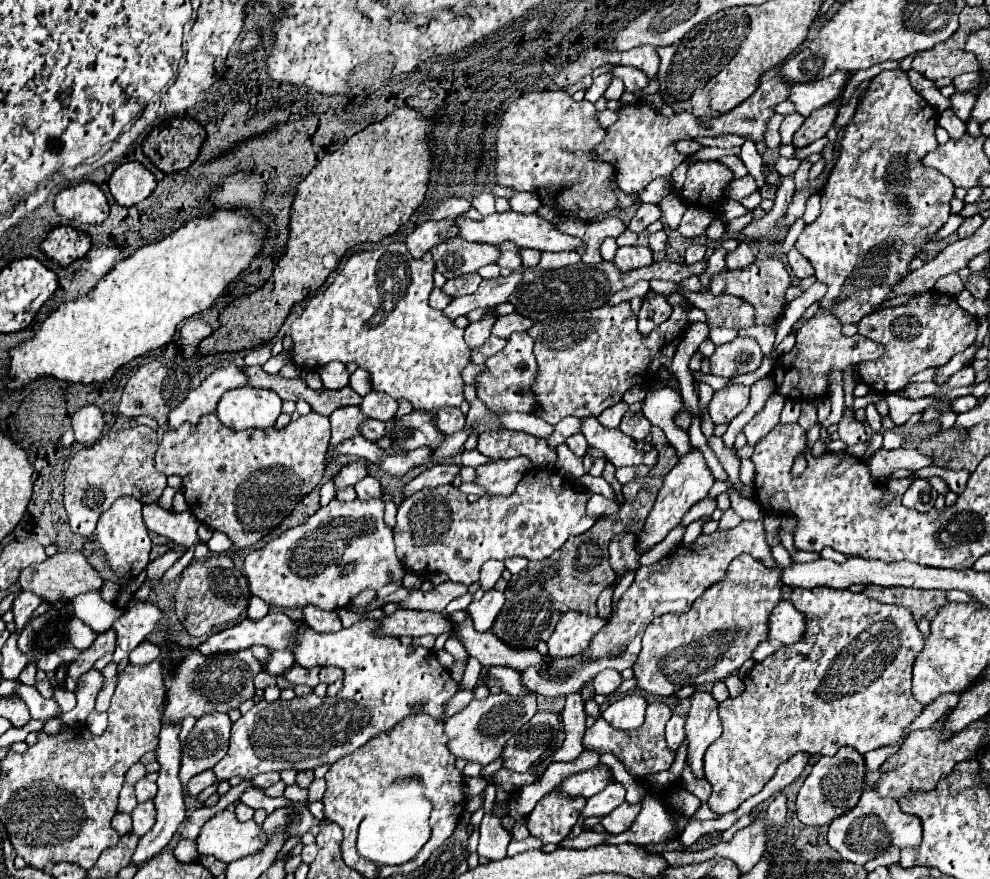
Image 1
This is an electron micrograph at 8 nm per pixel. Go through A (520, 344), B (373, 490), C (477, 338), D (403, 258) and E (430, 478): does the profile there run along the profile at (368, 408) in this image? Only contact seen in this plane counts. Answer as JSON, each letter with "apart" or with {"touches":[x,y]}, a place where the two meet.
{"A":"apart","B":"apart","C":"apart","D":{"touches":[385,393]},"E":"apart"}

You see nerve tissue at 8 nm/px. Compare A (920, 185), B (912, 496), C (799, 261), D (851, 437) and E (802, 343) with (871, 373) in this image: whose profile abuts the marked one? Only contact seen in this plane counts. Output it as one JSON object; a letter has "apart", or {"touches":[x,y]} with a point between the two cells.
{"A":{"touches":[870,313]},"B":"apart","C":"apart","D":"apart","E":{"touches":[873,341]}}

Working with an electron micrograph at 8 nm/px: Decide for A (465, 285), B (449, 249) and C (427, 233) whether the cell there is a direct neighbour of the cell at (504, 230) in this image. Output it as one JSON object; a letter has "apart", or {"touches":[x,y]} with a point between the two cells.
{"A":"apart","B":{"touches":[476,241]},"C":{"touches":[456,226]}}

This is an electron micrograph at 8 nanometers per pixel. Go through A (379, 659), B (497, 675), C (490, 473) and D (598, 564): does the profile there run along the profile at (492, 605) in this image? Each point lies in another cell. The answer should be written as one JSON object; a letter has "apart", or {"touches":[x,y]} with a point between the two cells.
{"A":"apart","B":"apart","C":"apart","D":{"touches":[499,611]}}

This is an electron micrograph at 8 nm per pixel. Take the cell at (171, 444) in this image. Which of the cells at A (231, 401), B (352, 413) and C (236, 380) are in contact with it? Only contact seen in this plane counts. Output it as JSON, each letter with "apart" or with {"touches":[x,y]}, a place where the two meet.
{"A":{"touches":[241,428]},"B":{"touches":[330,434]},"C":{"touches":[190,423]}}

